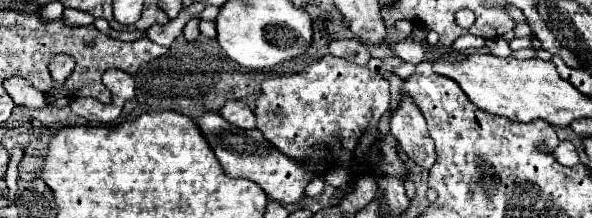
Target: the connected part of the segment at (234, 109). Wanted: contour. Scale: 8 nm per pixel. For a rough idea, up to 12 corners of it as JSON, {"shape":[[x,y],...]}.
{"shape":[[244,102],[224,104],[220,116],[244,130],[256,128],[256,116]]}

